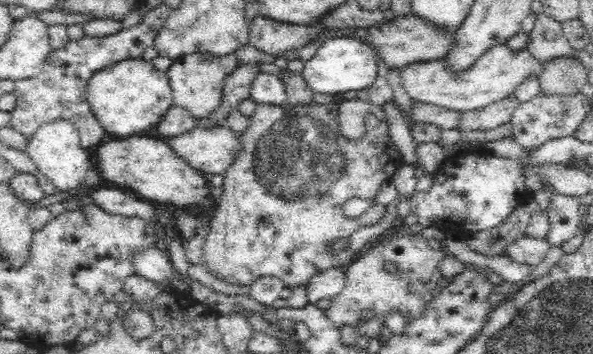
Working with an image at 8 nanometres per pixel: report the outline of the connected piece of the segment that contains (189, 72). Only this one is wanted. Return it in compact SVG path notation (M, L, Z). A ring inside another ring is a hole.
M197 52L172 60L167 72L172 88L172 104L186 108L197 119L204 120L221 102L226 74L219 67L219 57L210 52Z

